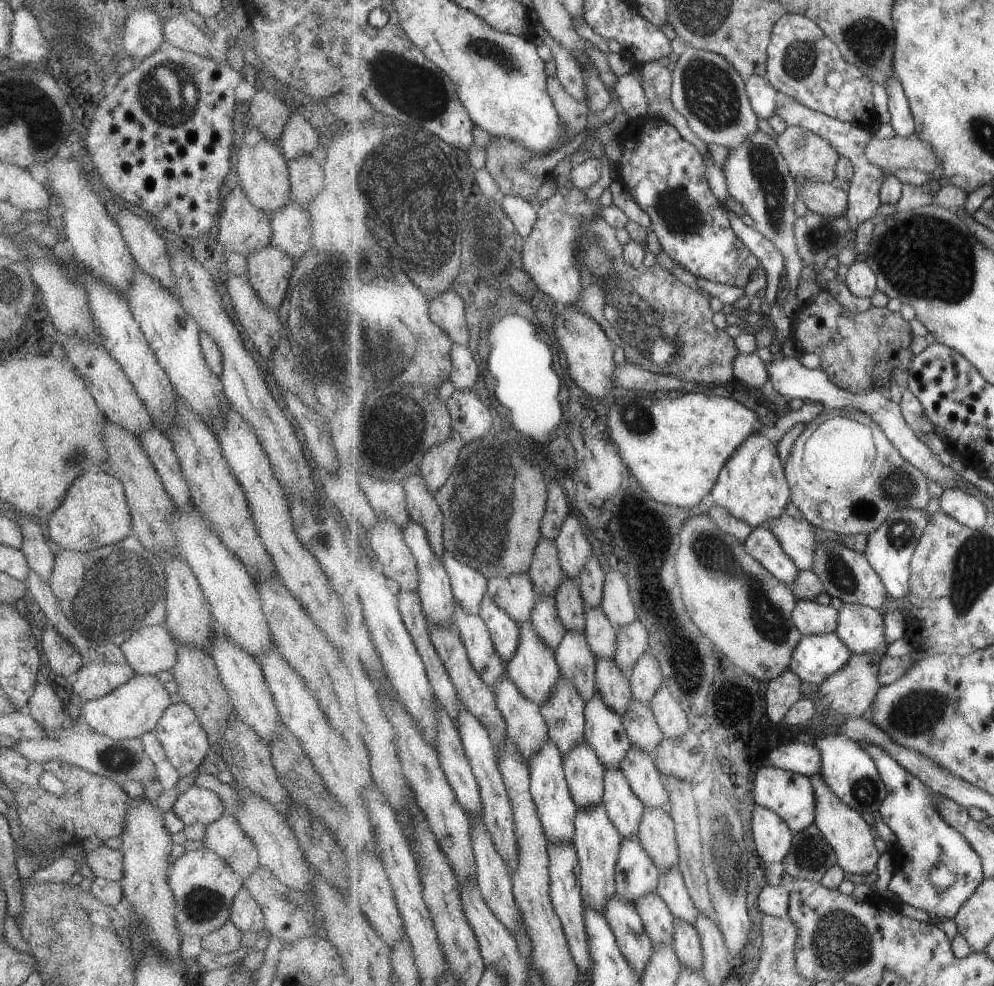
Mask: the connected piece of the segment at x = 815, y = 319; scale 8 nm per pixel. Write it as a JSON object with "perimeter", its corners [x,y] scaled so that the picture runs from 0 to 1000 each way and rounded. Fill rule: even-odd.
{"perimeter":[[[828,292],[818,307],[812,311],[804,310],[801,320],[796,324],[797,341],[808,349],[810,358],[824,361],[825,373],[843,394],[866,401],[879,392],[882,396],[887,390],[896,391],[900,377],[914,375],[918,372],[921,359],[916,355],[920,343],[916,327],[910,325],[905,316],[896,316],[892,312],[875,311],[870,316],[858,318],[848,308],[839,304],[837,299],[837,296]]]}

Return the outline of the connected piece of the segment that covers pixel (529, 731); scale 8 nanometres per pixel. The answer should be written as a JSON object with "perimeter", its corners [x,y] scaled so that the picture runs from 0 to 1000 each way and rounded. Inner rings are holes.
{"perimeter":[[[512,681],[504,686],[497,703],[500,716],[510,732],[511,747],[520,755],[530,775],[533,775],[534,767],[540,765],[553,747],[551,732],[544,717],[528,708],[528,704],[512,688]]]}

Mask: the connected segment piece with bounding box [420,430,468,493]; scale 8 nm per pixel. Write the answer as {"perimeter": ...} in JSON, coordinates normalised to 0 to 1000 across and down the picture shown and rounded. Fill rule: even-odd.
{"perimeter":[[[457,436],[452,446],[436,452],[428,460],[423,478],[434,499],[439,500],[448,493],[448,489],[456,481],[456,475],[460,473],[462,461],[470,449],[471,446]]]}

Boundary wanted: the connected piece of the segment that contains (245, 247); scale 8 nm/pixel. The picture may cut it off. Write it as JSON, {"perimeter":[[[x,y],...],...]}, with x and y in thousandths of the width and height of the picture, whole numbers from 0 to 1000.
{"perimeter":[[[240,187],[230,192],[224,205],[221,206],[222,213],[218,221],[219,237],[217,242],[228,258],[236,256],[236,258],[243,258],[246,261],[253,254],[261,254],[272,247],[272,221],[269,216],[259,212],[251,205]]]}

